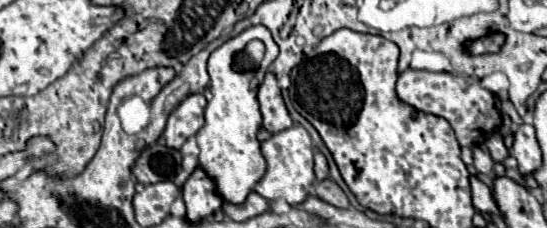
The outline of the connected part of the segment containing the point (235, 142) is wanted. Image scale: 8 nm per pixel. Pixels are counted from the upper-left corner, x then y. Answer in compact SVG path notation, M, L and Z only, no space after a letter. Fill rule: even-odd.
M253 25L241 31L237 37L227 39L221 47L217 47L207 61L209 69L209 91L215 91L215 99L211 99L205 107L205 125L197 133L197 145L201 149L199 165L215 179L217 191L229 203L243 203L245 197L253 191L255 183L263 177L265 159L259 151L257 129L261 127L261 113L257 103L257 87L263 81L267 67L277 57L279 47L271 37L271 31L263 25ZM251 39L261 39L267 47L265 57L253 65L245 55L243 49ZM221 91L221 95L219 95Z

